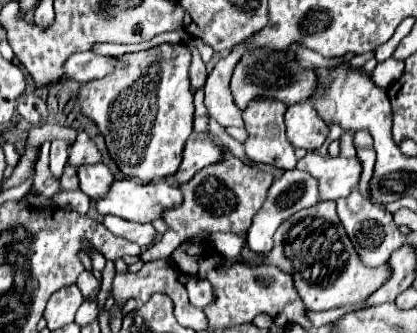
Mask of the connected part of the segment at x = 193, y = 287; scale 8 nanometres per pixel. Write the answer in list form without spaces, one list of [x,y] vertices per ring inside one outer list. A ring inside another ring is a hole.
[[[189,278],[185,284],[185,290],[189,294],[189,302],[195,308],[203,308],[205,304],[211,302],[211,286],[209,286],[209,282],[205,282],[201,278]]]

